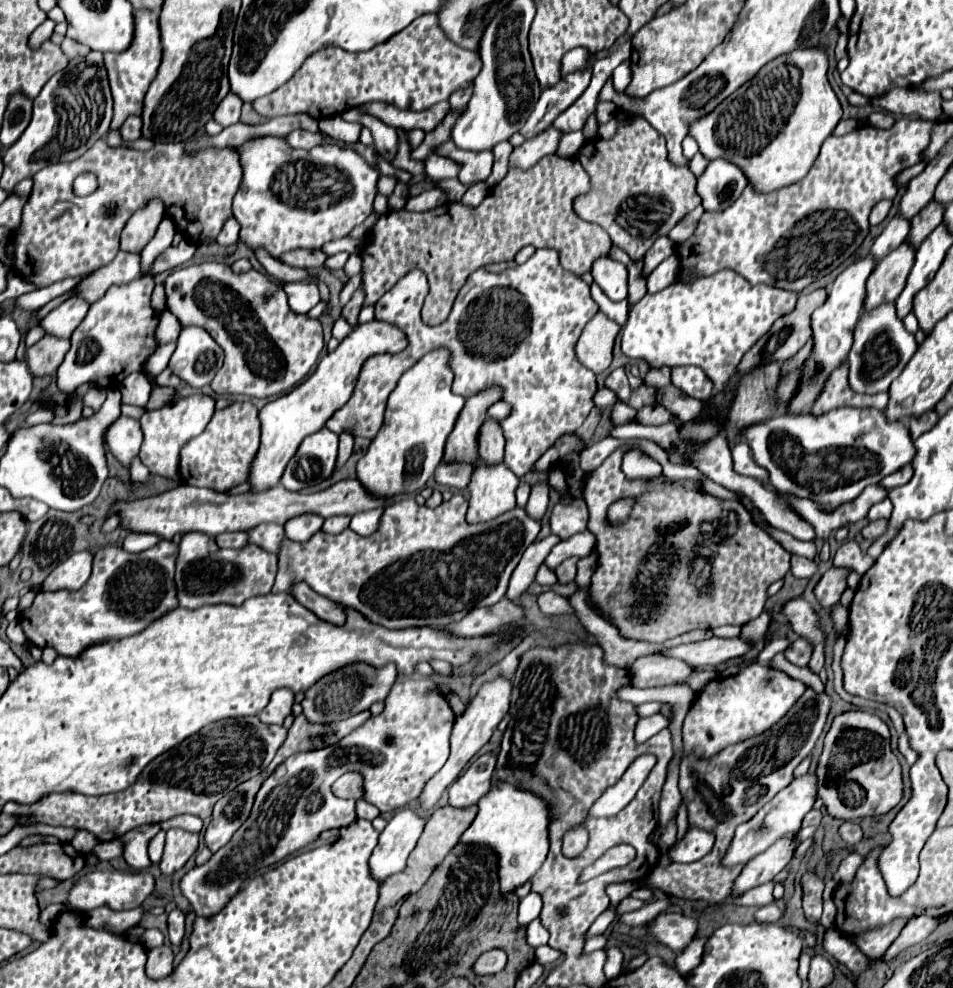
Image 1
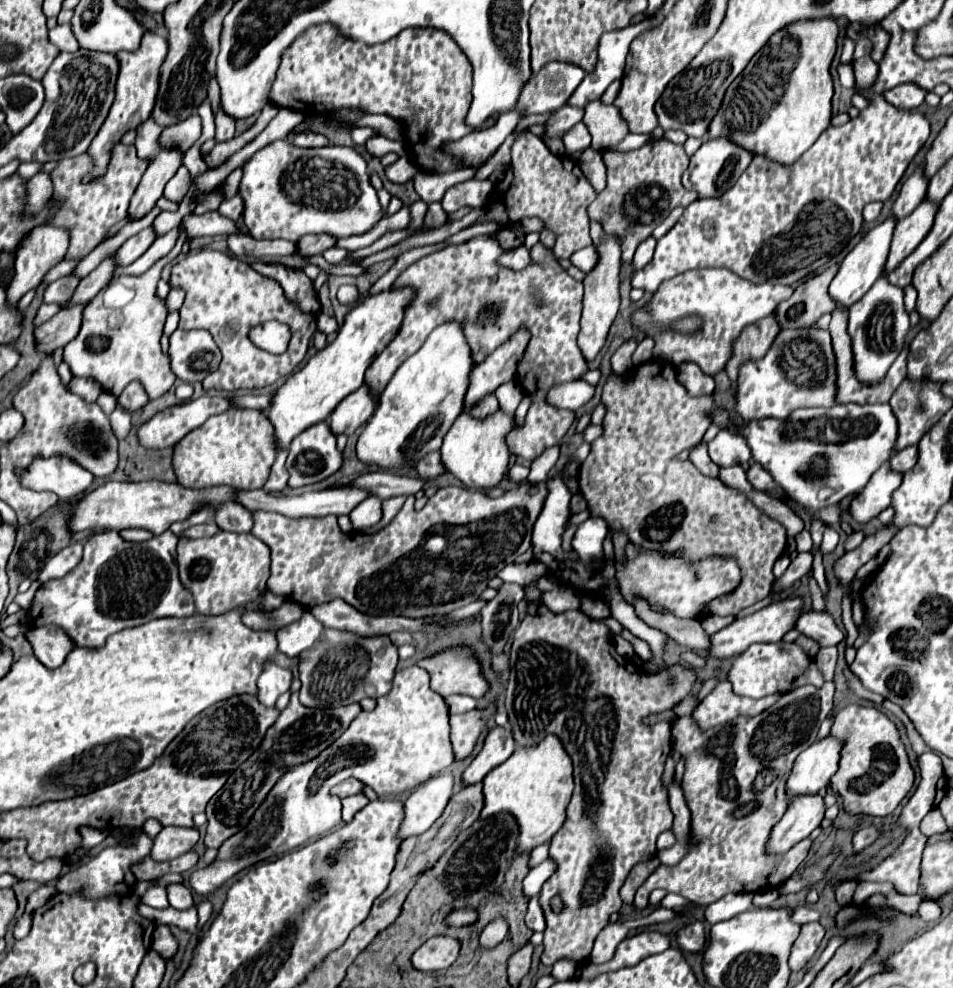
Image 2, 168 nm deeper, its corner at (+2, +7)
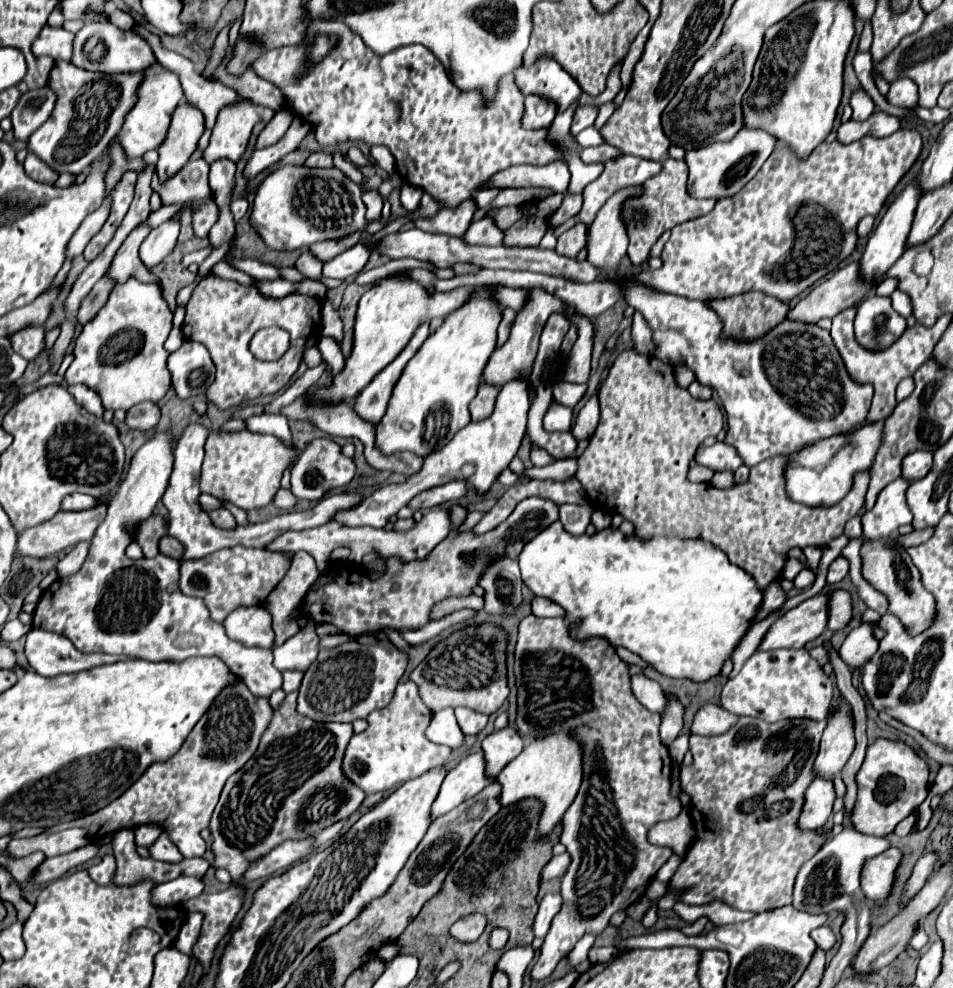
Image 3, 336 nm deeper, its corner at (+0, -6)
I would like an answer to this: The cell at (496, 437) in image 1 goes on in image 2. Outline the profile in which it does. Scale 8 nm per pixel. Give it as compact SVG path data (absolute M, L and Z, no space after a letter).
M486 395L486 397L482 397L476 405L472 405L472 407L468 409L468 413L480 419L480 417L486 417L486 415L494 413L496 409L498 409L498 399L496 399L496 395Z

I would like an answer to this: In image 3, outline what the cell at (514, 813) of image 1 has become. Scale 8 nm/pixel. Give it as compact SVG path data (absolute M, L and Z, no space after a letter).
M558 732L552 736L532 740L498 776L496 782L502 786L500 804L516 804L526 798L540 800L542 812L538 820L538 834L548 836L562 820L564 812L572 804L580 782L582 782L582 750L576 740L572 740L566 732Z

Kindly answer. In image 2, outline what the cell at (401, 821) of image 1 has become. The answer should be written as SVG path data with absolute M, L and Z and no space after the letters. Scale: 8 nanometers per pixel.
M442 771L432 779L424 781L414 789L414 793L406 799L404 805L404 823L400 837L406 839L410 835L420 835L426 831L444 811L452 797L454 775L450 771Z

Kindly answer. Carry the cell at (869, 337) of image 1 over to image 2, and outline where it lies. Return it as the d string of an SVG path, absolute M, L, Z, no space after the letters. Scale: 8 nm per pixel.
M886 277L878 279L874 287L854 305L848 307L850 311L850 323L848 333L852 337L852 349L856 359L856 377L864 383L878 383L882 375L886 375L890 363L898 357L898 351L902 349L906 331L910 329L908 313L904 309L904 291L892 283L888 283Z

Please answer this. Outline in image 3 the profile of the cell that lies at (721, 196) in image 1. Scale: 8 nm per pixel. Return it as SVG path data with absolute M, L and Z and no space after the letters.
M744 128L728 142L716 142L716 144L708 144L704 148L686 152L684 162L688 164L688 170L690 170L688 194L694 198L720 200L740 192L758 174L766 158L772 154L774 146L776 146L776 140L770 134L762 130Z

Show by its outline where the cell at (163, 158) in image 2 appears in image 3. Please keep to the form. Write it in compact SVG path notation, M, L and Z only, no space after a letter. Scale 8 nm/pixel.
M180 104L172 114L166 140L158 148L158 180L170 180L192 156L204 132L204 116L192 104Z

